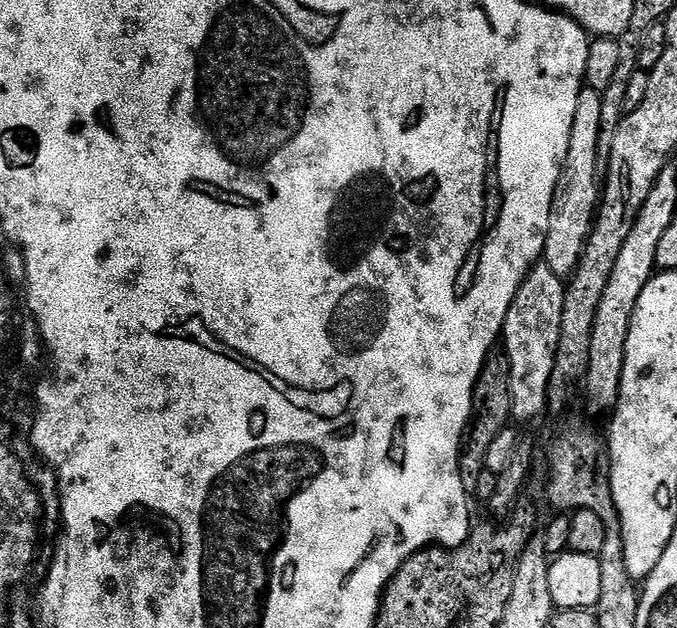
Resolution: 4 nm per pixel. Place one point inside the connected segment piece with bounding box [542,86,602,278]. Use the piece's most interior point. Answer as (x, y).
(575, 204)

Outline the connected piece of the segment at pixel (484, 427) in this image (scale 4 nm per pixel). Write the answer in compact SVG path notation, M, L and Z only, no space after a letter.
M503 350L488 353L476 379L472 395L472 413L468 425L464 427L464 437L460 440L460 477L465 492L475 493L478 486L478 474L482 474L487 458L487 450L494 443L494 438L509 427L512 420L512 399L510 398L510 362Z

